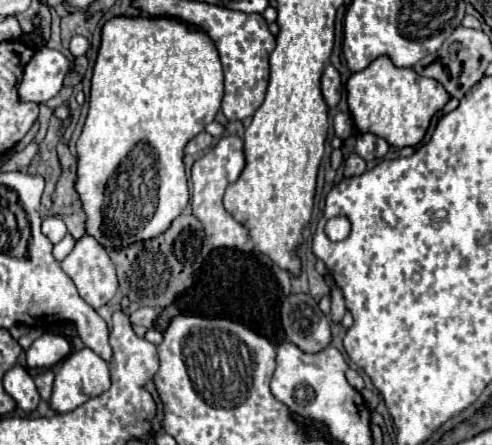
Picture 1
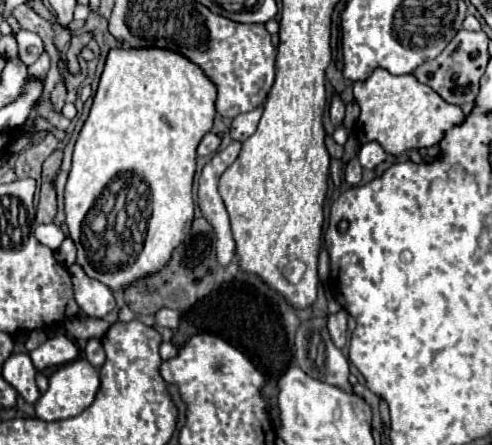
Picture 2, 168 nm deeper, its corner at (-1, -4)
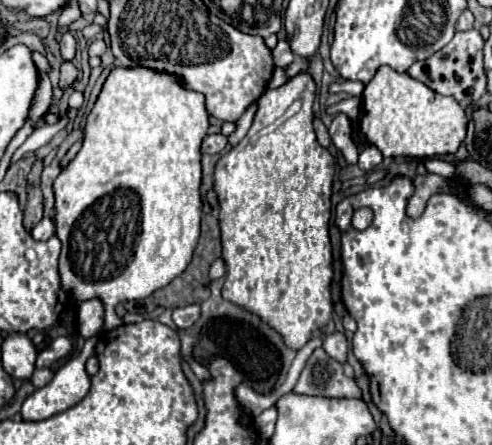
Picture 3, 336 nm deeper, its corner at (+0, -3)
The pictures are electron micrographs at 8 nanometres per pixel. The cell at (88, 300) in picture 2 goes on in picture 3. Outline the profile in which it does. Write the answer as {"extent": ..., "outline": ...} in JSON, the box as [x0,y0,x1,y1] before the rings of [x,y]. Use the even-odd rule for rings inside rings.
{"extent":[79,300,103,340],"outline":[[[87,300],[79,306],[79,334],[87,340],[99,336],[103,330],[103,304],[99,300]]]}

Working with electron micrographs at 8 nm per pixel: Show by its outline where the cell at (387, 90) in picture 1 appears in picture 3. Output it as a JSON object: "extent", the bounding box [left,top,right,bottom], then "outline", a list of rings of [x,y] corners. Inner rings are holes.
{"extent":[359,66,467,160],"outline":[[[389,66],[379,68],[363,92],[363,116],[359,130],[381,150],[383,156],[425,160],[455,154],[465,140],[467,124],[467,114],[455,98],[441,96],[409,74],[399,74]]]}

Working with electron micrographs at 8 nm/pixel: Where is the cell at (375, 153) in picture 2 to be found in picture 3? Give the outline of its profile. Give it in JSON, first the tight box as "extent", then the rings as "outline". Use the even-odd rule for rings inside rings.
{"extent":[359,146,383,172],"outline":[[[367,146],[361,154],[359,154],[359,168],[363,170],[363,172],[371,172],[371,170],[375,170],[379,164],[383,162],[383,156],[381,156],[381,152],[375,148],[375,146]]]}

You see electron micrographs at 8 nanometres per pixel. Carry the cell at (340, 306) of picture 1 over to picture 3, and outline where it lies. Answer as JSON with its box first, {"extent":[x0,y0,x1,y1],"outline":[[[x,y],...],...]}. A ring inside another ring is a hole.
{"extent":[323,332,347,364],"outline":[[[333,332],[329,336],[325,336],[323,340],[323,350],[337,362],[345,364],[347,360],[347,338],[341,332]]]}

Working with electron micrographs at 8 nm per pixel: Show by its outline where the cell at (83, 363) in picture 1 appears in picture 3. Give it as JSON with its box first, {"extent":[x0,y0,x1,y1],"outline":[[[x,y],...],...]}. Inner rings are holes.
{"extent":[21,337,97,420],"outline":[[[97,337],[87,339],[79,356],[71,358],[65,366],[61,366],[61,368],[55,372],[53,380],[51,380],[47,386],[37,388],[37,390],[23,402],[23,408],[21,408],[23,420],[45,420],[45,418],[51,418],[51,416],[55,416],[55,414],[59,414],[59,412],[65,412],[67,408],[75,406],[77,402],[81,402],[81,400],[85,398],[85,394],[87,394],[89,388],[91,388],[91,380],[89,380],[89,376],[87,376],[87,372],[85,372],[85,360],[95,355],[97,342]]]}

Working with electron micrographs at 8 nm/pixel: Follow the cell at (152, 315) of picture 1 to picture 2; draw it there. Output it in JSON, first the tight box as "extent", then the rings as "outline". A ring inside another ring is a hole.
{"extent":[154,309,180,329],"outline":[[[160,309],[154,317],[156,317],[158,327],[170,327],[170,329],[176,329],[180,321],[180,313],[174,309]]]}

